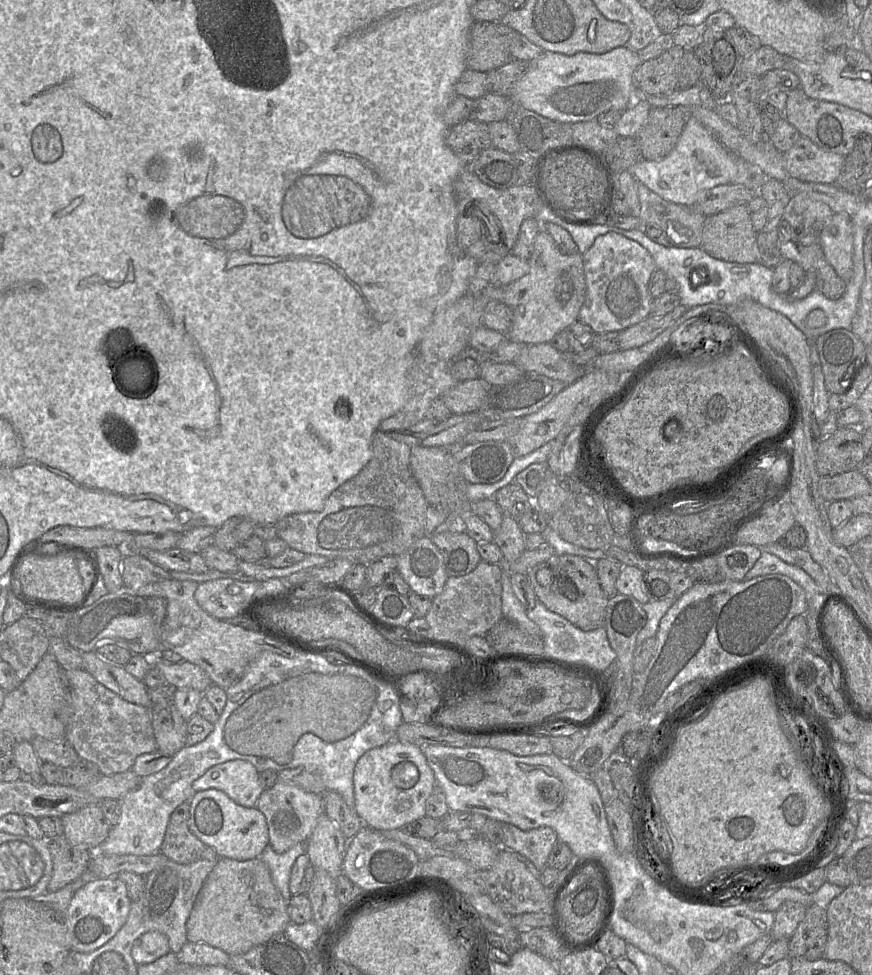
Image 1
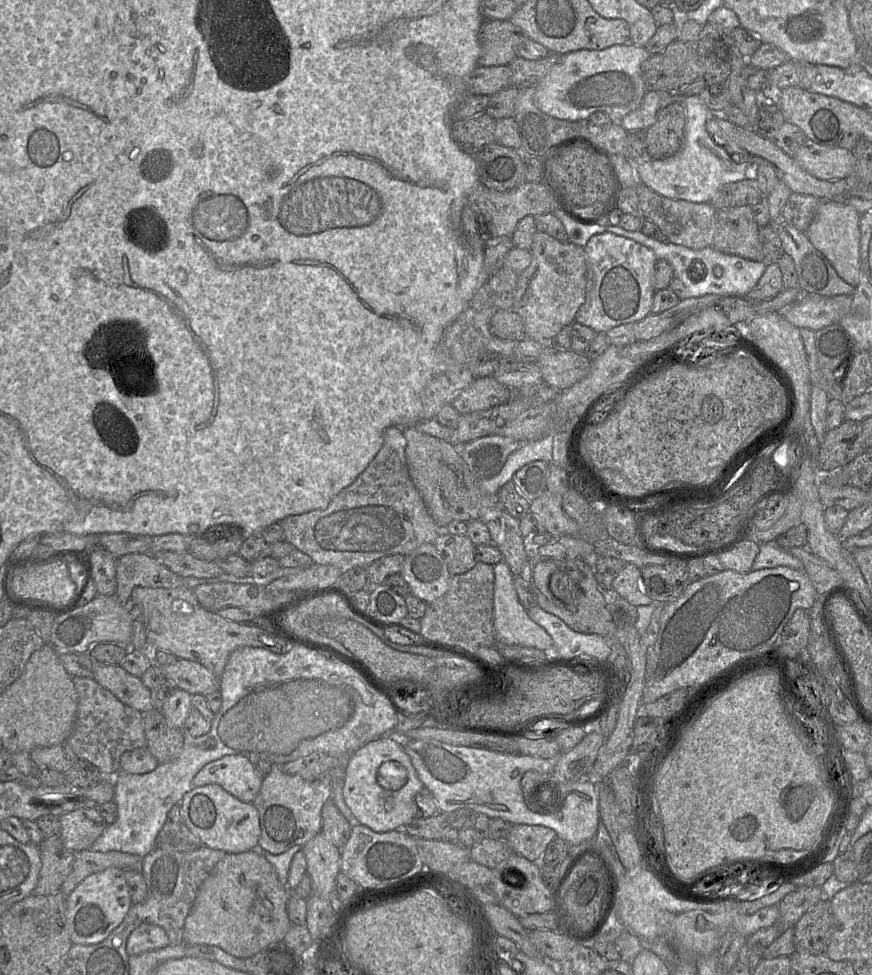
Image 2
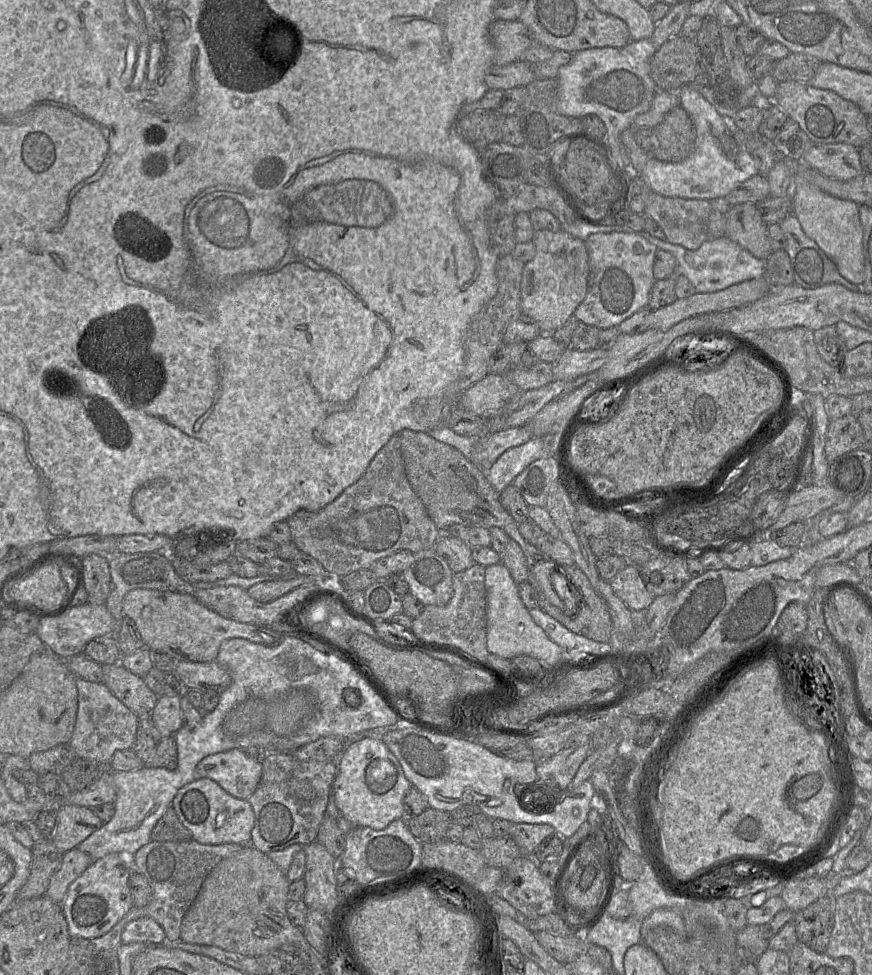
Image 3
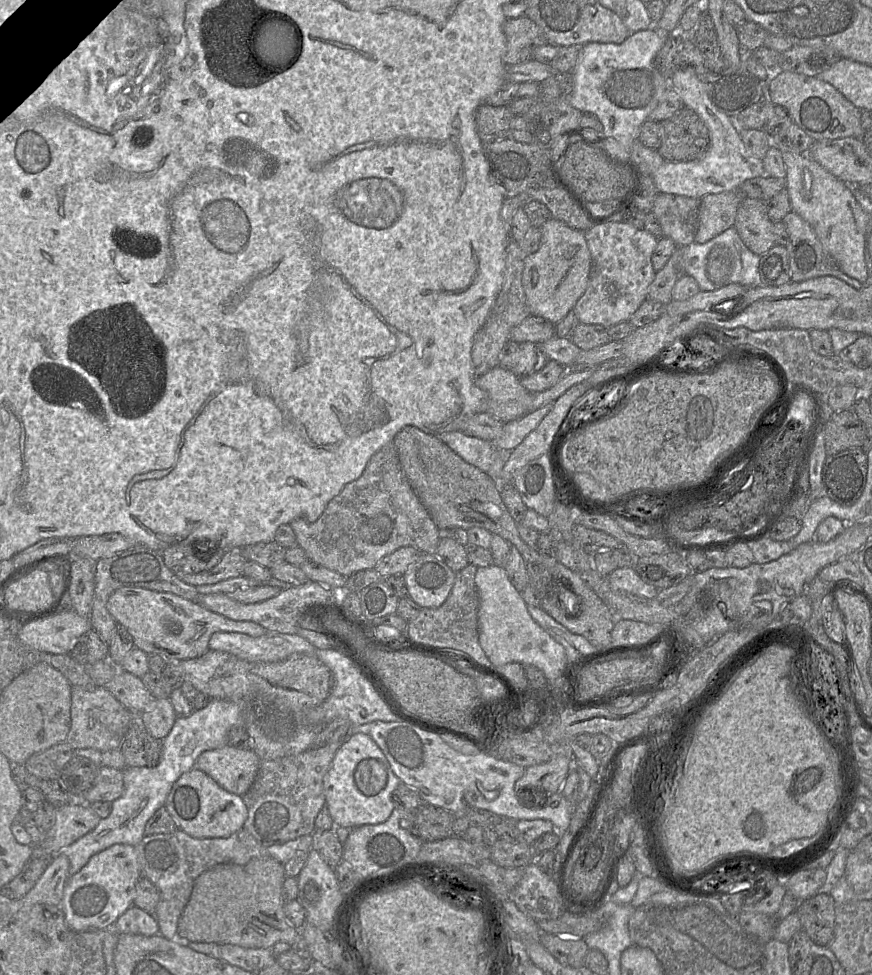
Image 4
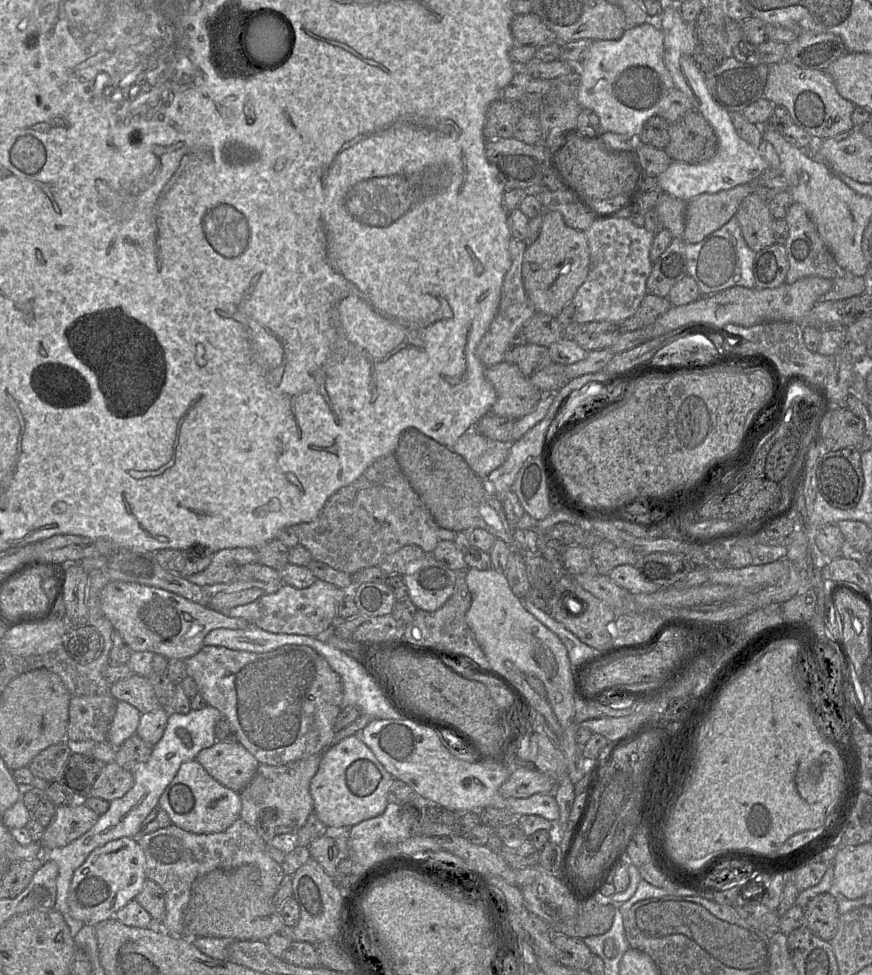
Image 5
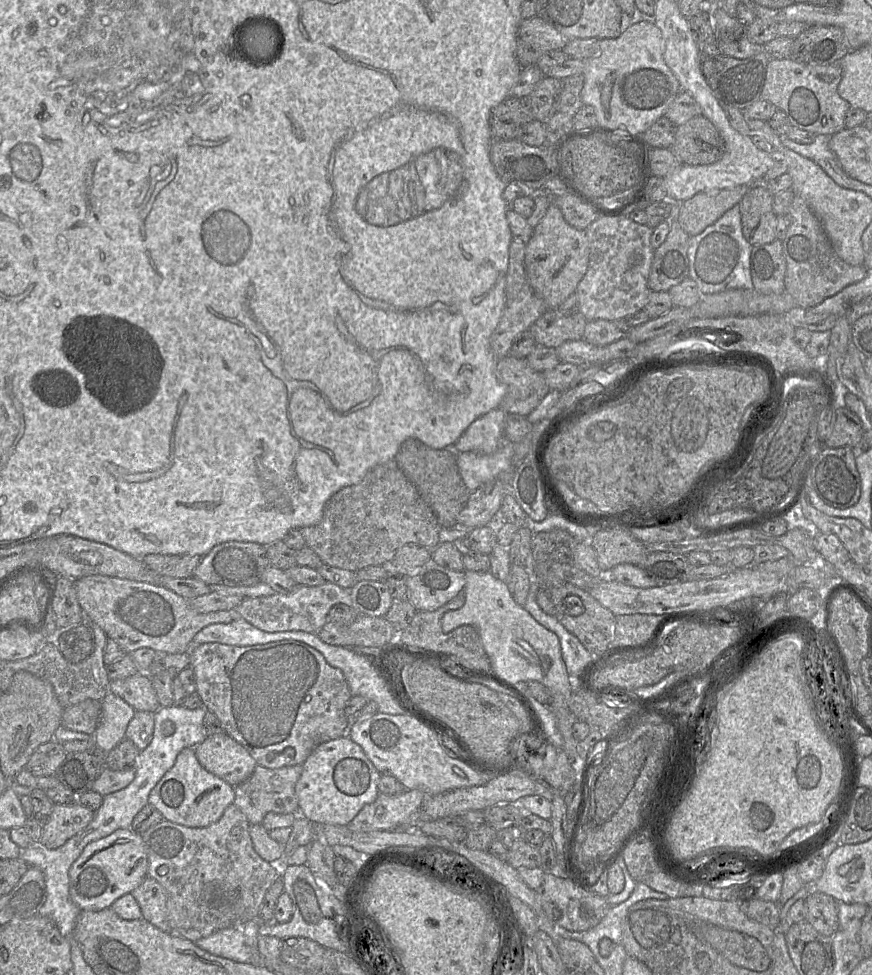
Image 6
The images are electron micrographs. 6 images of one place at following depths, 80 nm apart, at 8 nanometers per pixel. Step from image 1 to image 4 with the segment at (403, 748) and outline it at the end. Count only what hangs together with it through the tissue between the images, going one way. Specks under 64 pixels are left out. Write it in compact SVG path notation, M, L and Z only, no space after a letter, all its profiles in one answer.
M352 735L337 750L323 780L325 806L335 827L353 829L385 822L395 808L391 795L400 782L382 750L369 735Z

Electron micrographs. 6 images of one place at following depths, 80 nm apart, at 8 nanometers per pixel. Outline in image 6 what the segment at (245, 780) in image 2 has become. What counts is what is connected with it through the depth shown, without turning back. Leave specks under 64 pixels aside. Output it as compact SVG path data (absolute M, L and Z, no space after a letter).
M227 733L207 736L194 749L204 768L234 787L247 780L257 766L249 752Z

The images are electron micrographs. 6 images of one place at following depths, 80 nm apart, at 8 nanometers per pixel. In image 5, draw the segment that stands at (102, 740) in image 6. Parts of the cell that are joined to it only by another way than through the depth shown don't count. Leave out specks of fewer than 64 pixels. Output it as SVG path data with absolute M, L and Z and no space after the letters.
M125 701L117 702L117 709L112 724L110 726L107 742L109 742L115 748L136 734L141 712Z

